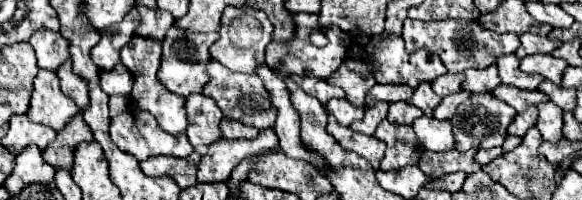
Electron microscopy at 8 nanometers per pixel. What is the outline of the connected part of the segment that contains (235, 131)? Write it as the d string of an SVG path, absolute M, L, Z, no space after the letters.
M226 118L220 122L220 130L222 130L222 138L226 140L254 140L258 136L258 130L250 130L250 126L242 126Z

